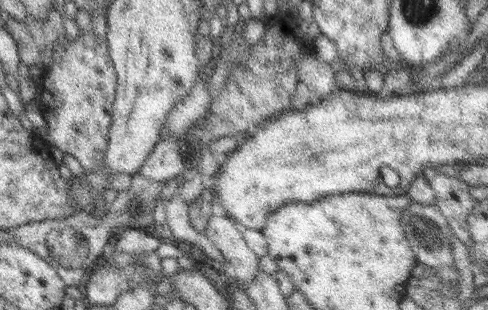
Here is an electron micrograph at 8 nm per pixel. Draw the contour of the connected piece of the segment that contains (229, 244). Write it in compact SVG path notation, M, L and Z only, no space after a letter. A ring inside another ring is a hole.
M215 212L208 218L204 237L232 268L232 281L246 285L256 278L259 257L245 245L241 233L234 228L234 221Z

